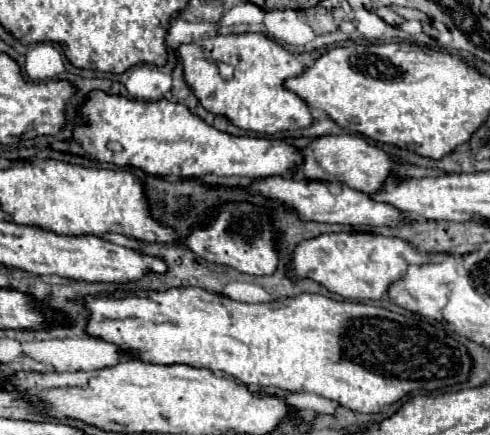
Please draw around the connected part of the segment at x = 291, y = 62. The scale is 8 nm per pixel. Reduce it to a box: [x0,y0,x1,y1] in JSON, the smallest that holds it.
[178,34,312,134]

